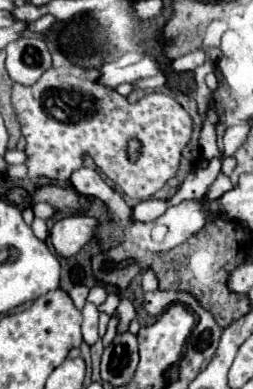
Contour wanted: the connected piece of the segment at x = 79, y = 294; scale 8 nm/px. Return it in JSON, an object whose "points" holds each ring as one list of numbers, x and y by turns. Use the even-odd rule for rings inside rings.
{"points":[[76,285,76,287,72,287,70,289,70,295,72,295,72,301,74,301,74,305,78,307,78,309,82,309,84,307,84,303,86,303,86,297,88,297,88,287,86,285]]}

